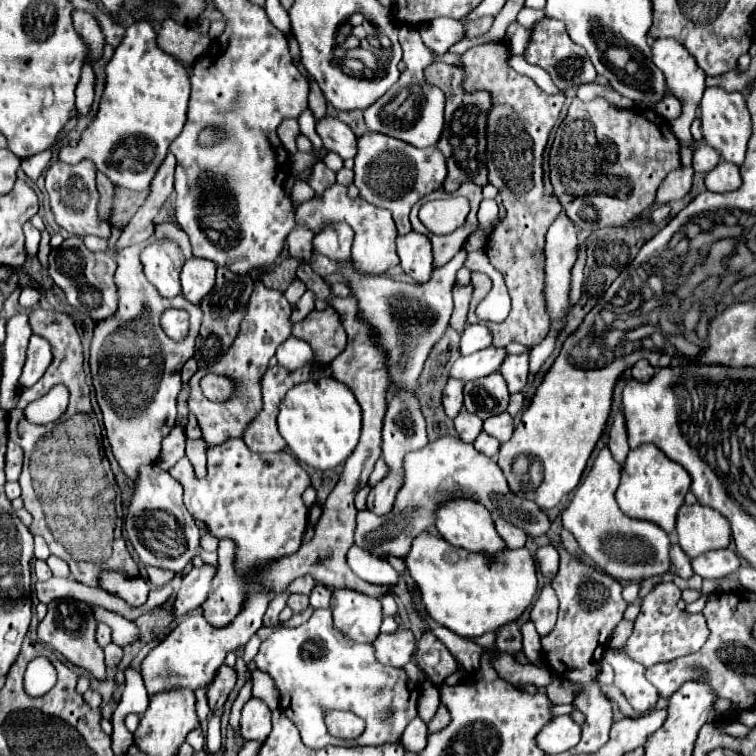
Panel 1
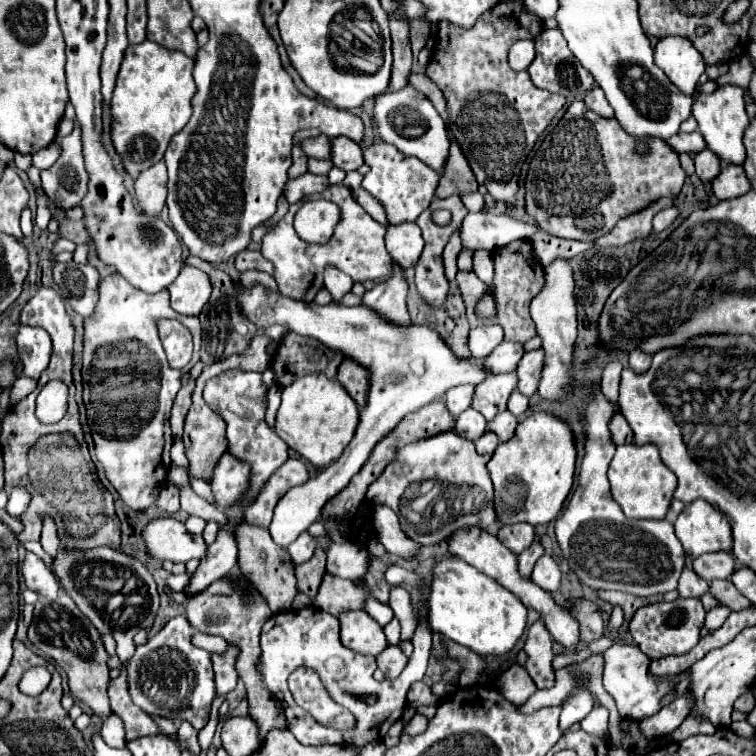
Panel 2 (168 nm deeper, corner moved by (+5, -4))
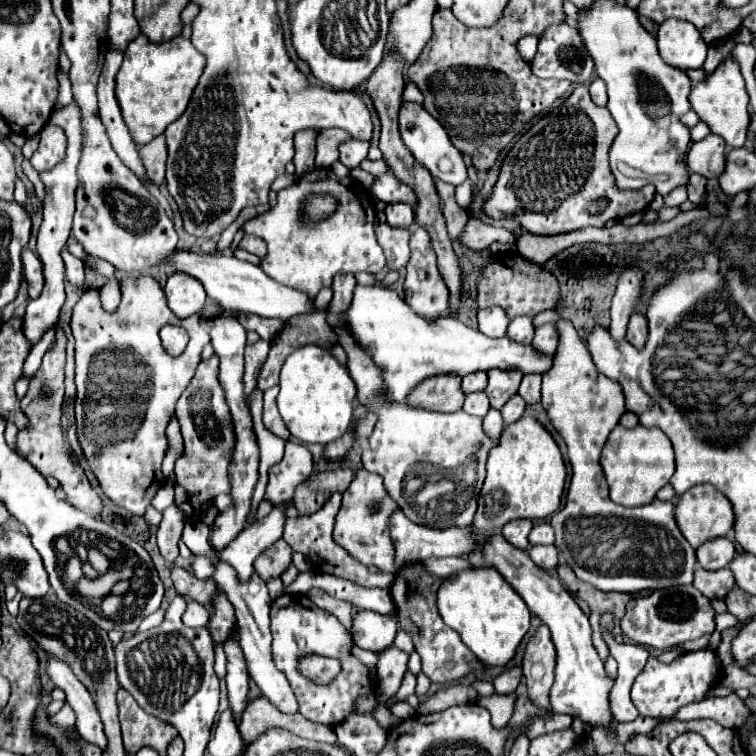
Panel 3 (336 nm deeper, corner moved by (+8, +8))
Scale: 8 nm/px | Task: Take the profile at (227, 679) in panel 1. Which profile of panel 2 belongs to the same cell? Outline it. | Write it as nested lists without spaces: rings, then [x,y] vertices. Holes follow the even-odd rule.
[[[227,646],[227,650],[223,654],[211,654],[211,662],[213,662],[213,670],[215,670],[215,684],[217,684],[217,694],[225,696],[231,690],[235,690],[239,674],[235,670],[235,662],[239,656],[239,648],[237,646]]]

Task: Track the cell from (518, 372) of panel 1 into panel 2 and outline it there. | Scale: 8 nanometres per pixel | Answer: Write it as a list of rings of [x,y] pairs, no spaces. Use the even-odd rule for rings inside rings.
[[[543,348],[527,352],[521,358],[521,364],[517,366],[517,376],[519,376],[517,390],[521,394],[533,396],[537,392],[537,386],[539,386],[539,380],[541,380],[541,370],[543,370],[543,360],[545,360]]]

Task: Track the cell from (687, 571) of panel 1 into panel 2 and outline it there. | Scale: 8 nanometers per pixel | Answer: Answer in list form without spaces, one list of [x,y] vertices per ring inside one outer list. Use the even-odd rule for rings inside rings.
[[[689,566],[685,568],[685,572],[681,574],[681,584],[679,584],[679,596],[687,598],[687,596],[701,596],[705,592],[709,592],[709,582],[705,582],[703,578],[699,578]]]

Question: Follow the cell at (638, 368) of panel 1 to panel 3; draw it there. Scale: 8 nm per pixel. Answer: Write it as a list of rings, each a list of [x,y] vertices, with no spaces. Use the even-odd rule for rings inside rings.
[[[634,312],[634,316],[630,316],[630,322],[628,322],[628,334],[626,334],[626,340],[642,350],[644,344],[646,344],[646,336],[648,336],[648,324],[646,324],[646,316],[642,312]]]

